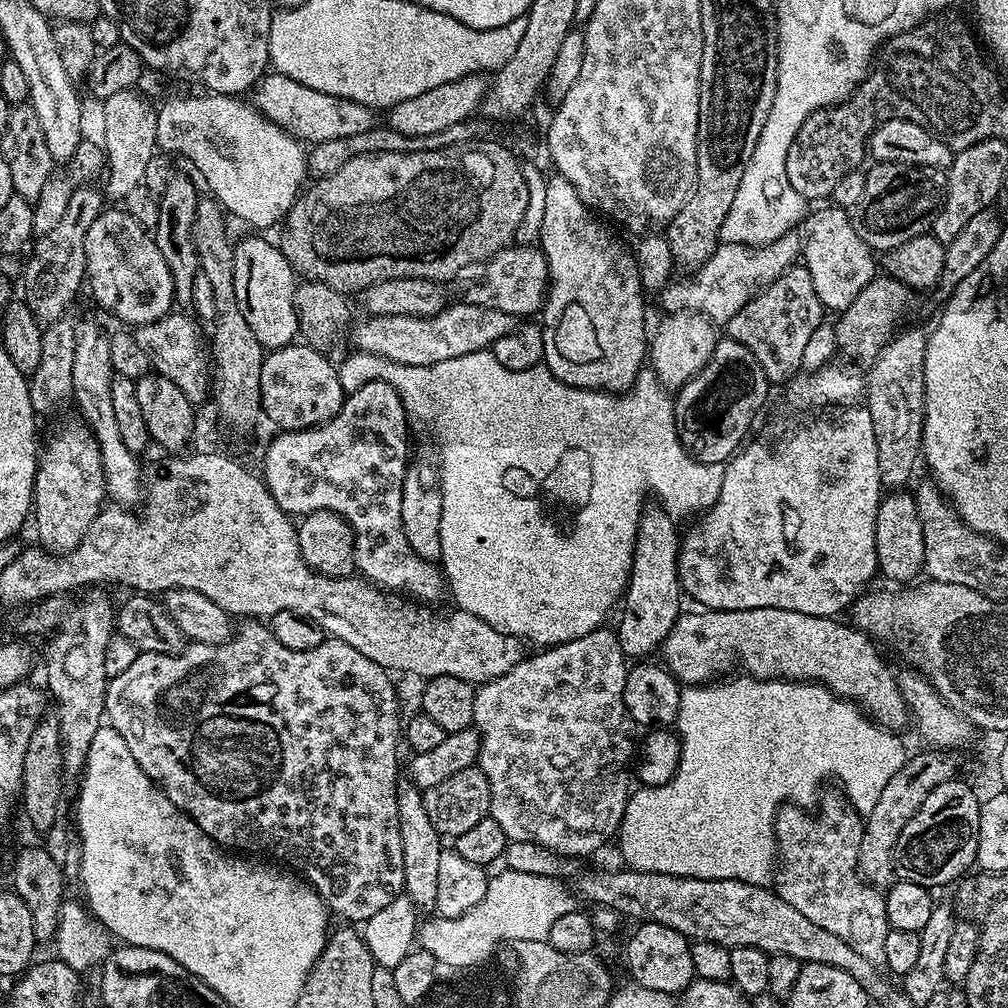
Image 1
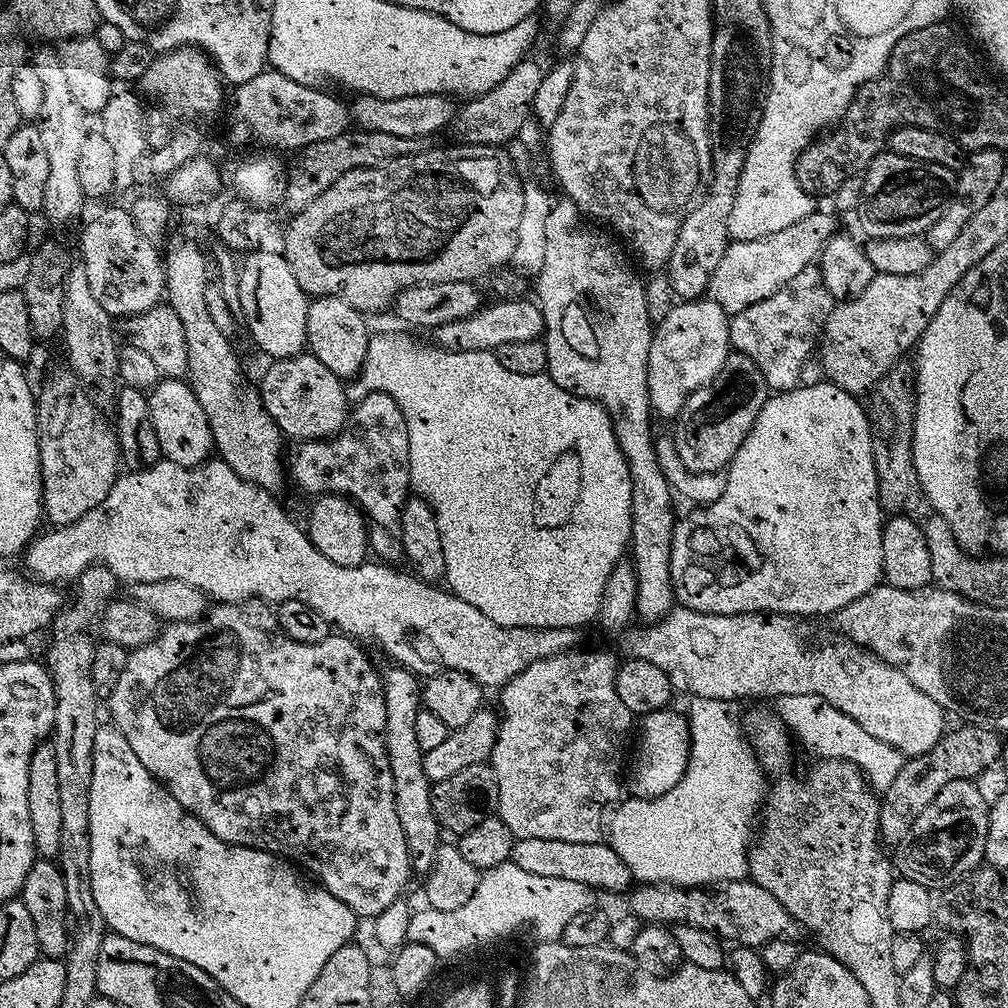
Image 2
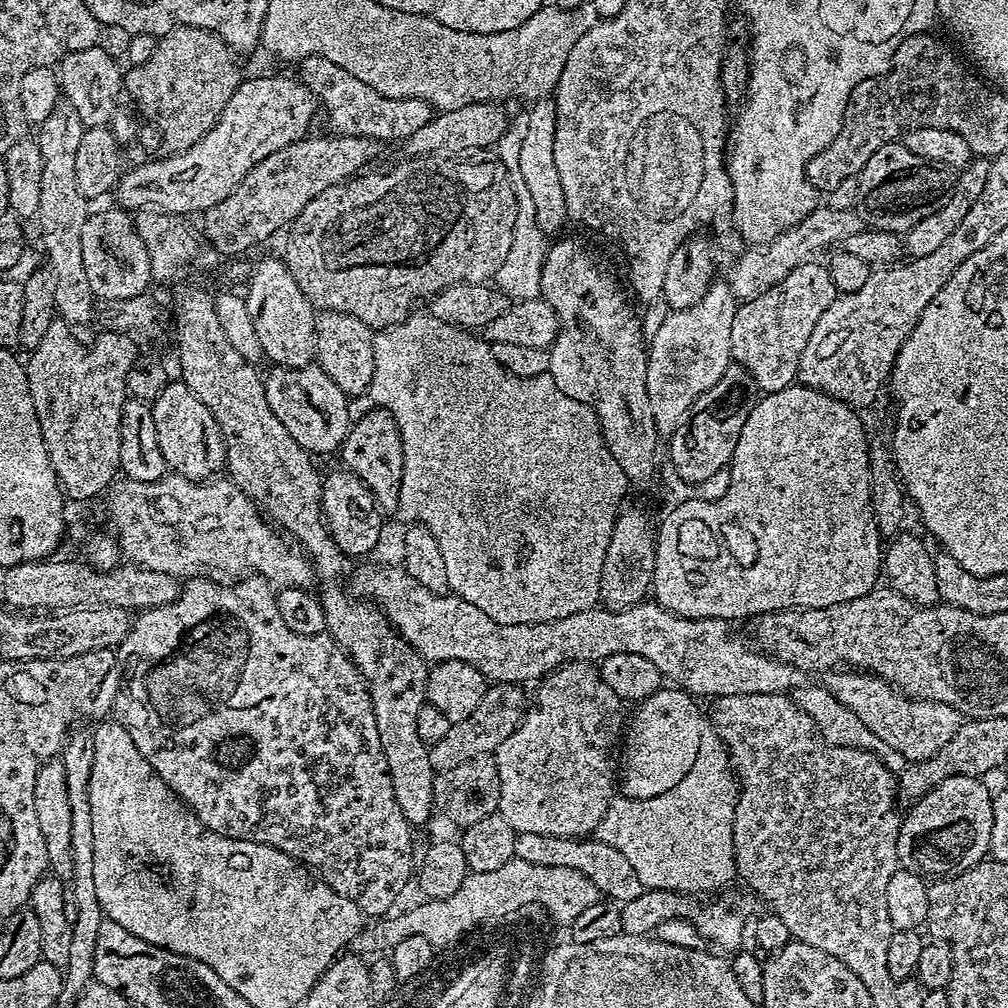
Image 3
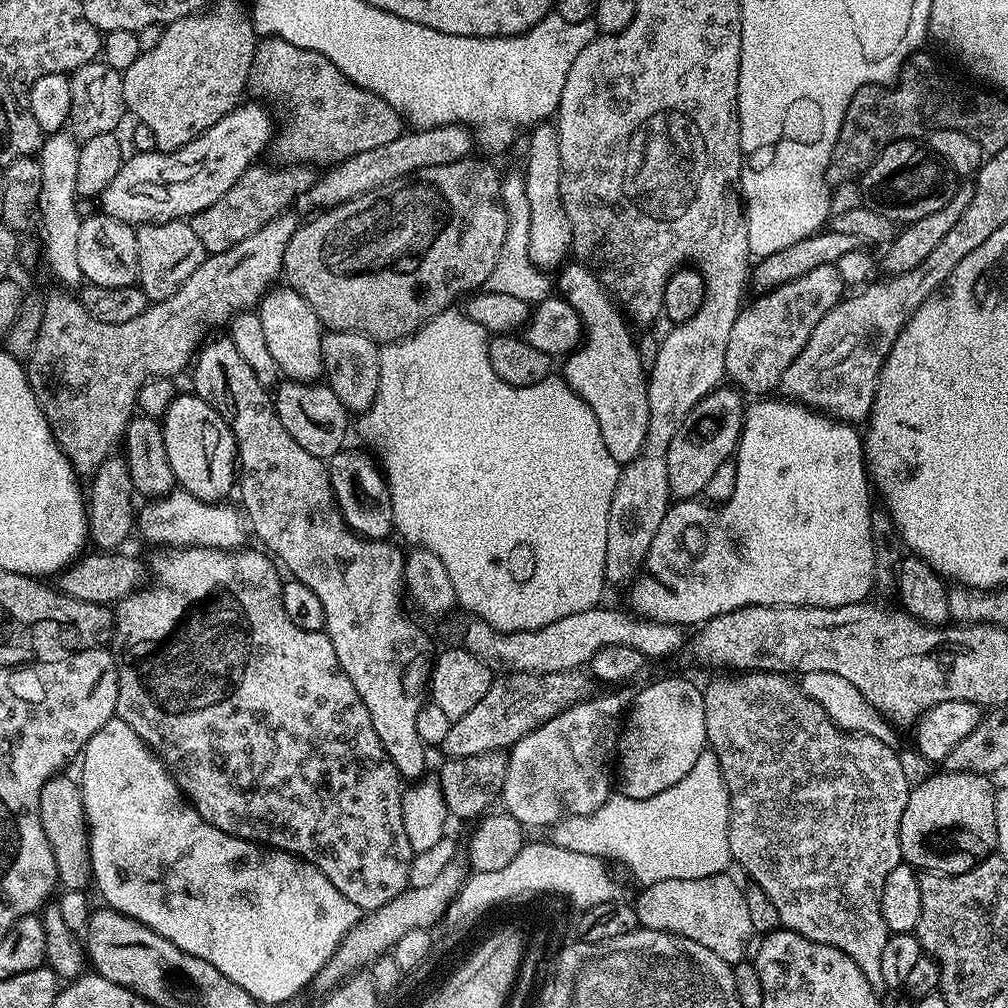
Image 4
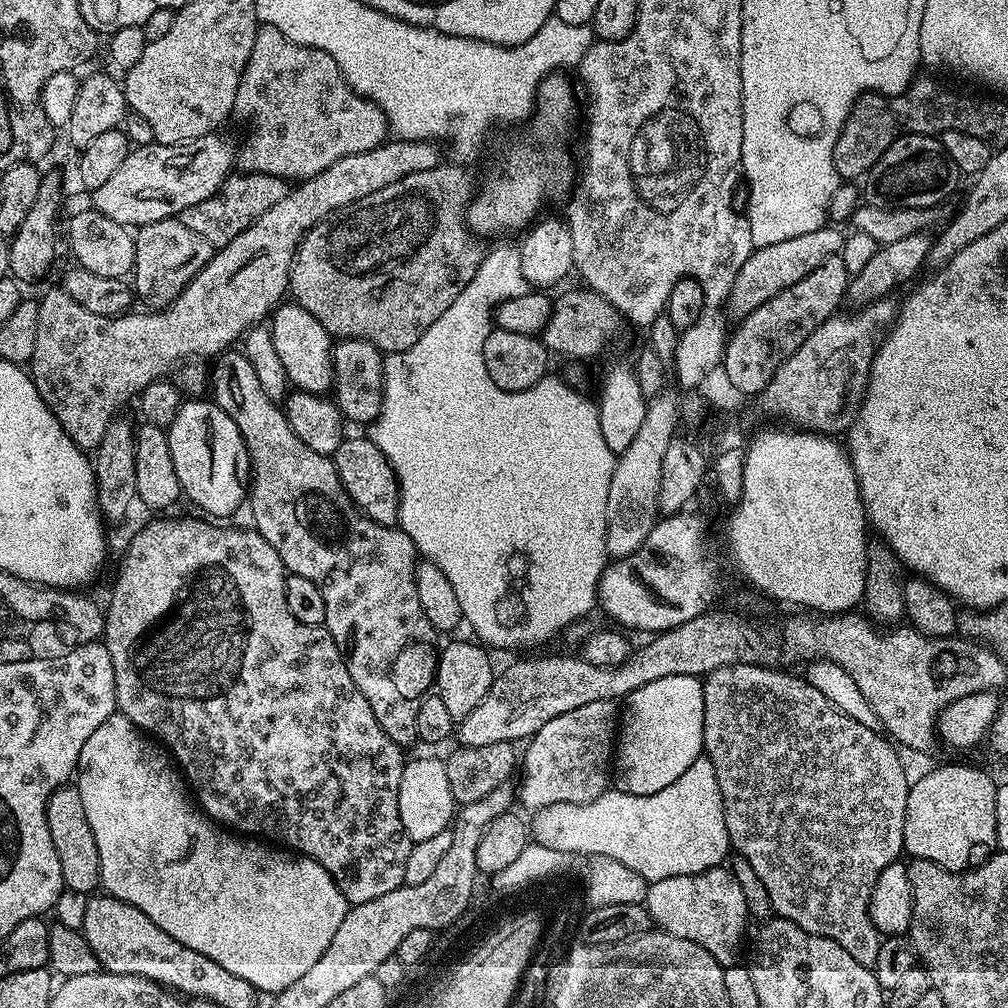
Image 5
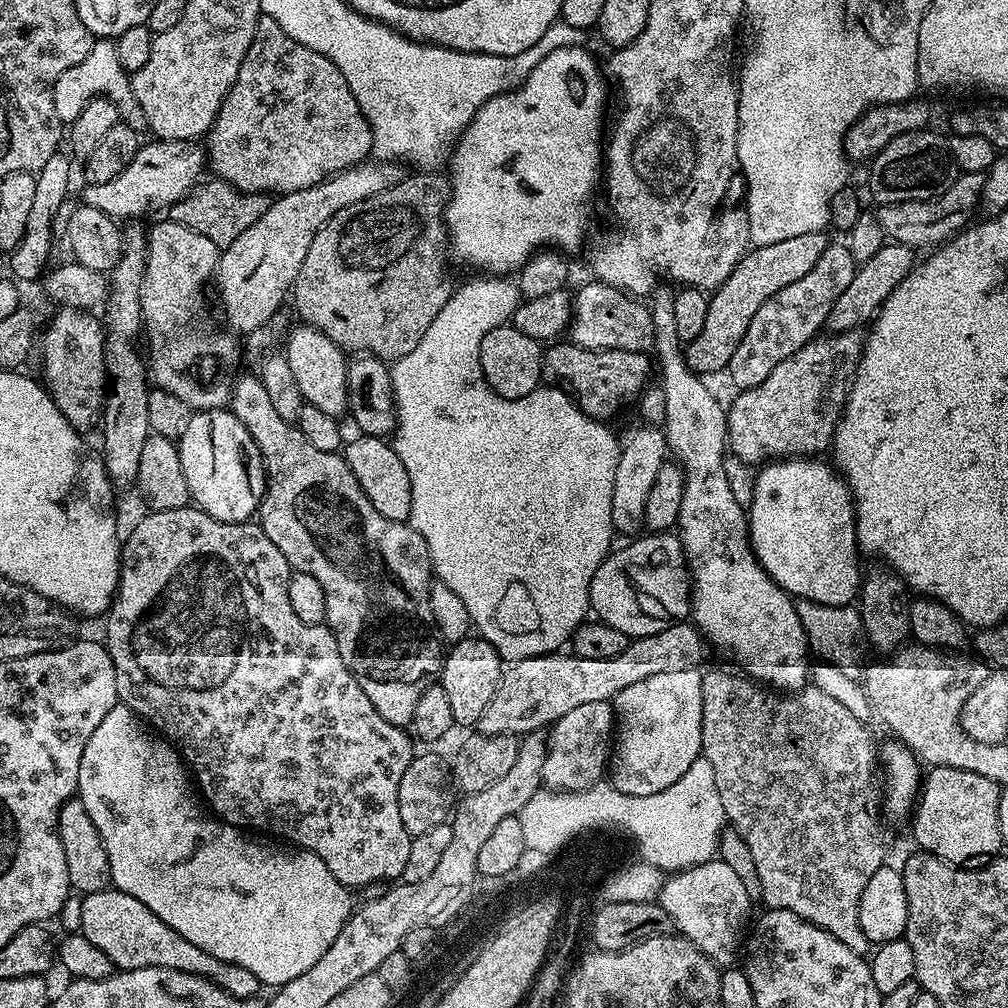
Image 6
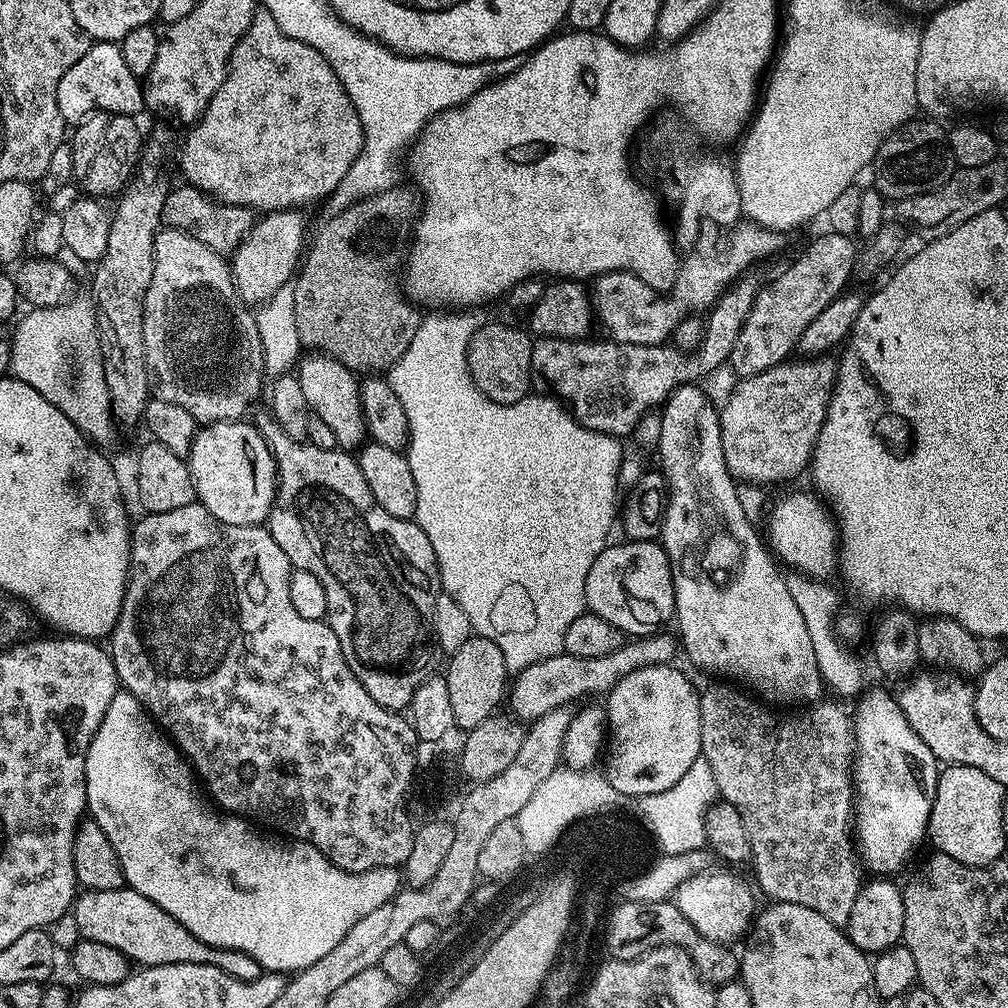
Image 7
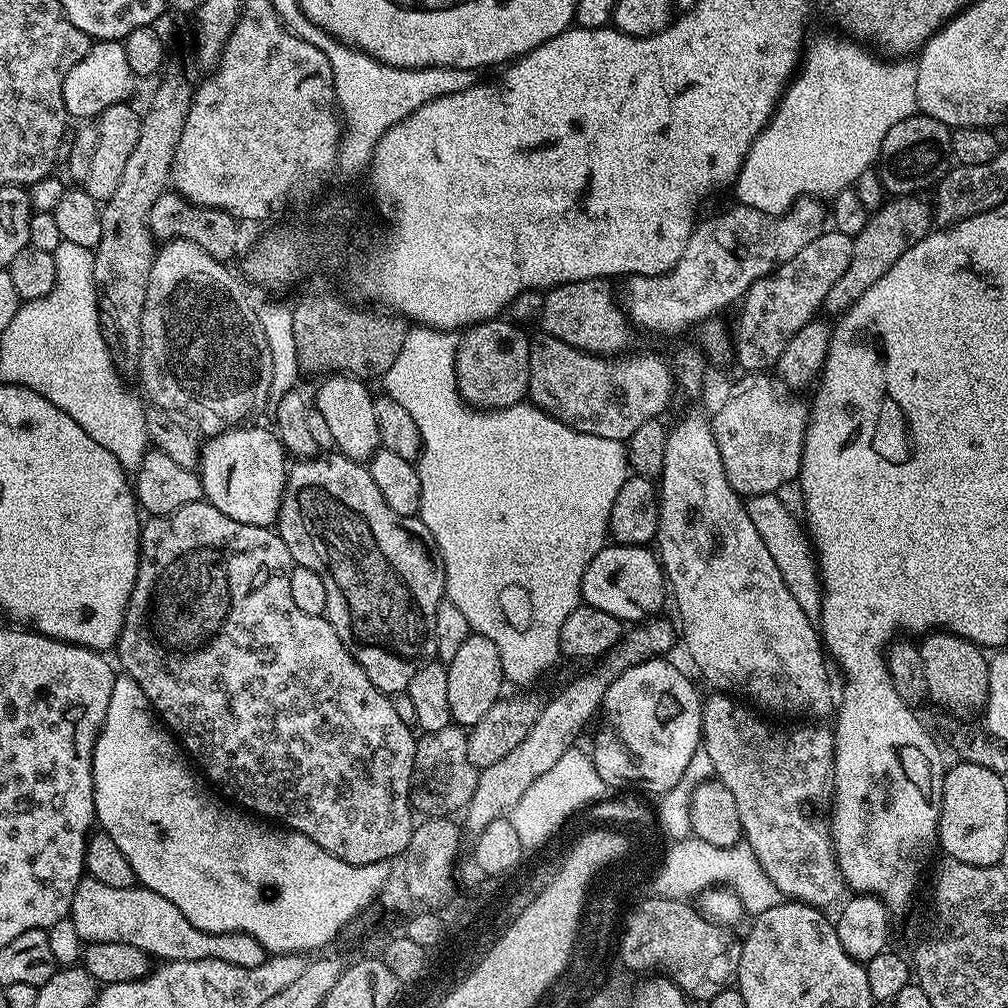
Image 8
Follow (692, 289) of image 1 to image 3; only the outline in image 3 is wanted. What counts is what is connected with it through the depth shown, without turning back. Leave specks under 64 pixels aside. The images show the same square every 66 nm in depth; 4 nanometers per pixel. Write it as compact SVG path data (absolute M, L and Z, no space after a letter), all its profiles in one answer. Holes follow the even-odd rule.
M817 206L802 222L767 244L749 247L749 252L744 252L737 258L732 273L726 276L726 282L732 287L737 301L753 300L758 298L758 294L766 294L766 290L778 286L778 282L782 282L782 278L786 278L790 270L809 263L815 257L812 256L815 252L820 252L831 244L839 245L846 238L850 238L850 234L858 234L865 231L865 228L865 217L859 211Z

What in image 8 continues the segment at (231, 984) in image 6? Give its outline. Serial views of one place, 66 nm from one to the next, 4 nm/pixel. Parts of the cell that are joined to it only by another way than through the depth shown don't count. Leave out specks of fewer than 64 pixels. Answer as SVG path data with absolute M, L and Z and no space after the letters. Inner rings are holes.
M85 878L81 880L78 890L74 890L70 919L81 941L90 944L126 942L130 946L138 946L160 962L221 960L234 966L253 968L262 966L266 959L263 946L245 932L210 934L192 925L192 944L184 944L184 940L188 940L188 926L191 922L184 917L182 910L178 910L178 906L174 906L174 902L162 898L162 894L154 894L154 890L149 888L135 886L119 889L117 886L106 886L103 882Z

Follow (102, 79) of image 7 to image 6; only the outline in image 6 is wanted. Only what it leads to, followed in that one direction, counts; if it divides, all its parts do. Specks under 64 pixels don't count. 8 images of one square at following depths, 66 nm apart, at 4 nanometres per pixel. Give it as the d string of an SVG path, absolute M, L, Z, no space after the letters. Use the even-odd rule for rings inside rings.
M108 38L97 39L90 54L86 54L86 58L78 62L78 66L70 66L70 70L58 74L51 94L56 116L62 122L76 120L85 105L97 98L114 102L114 106L120 112L121 121L132 122L141 117L140 107L132 93L130 74L124 69L122 62L118 62L118 50L115 43Z

